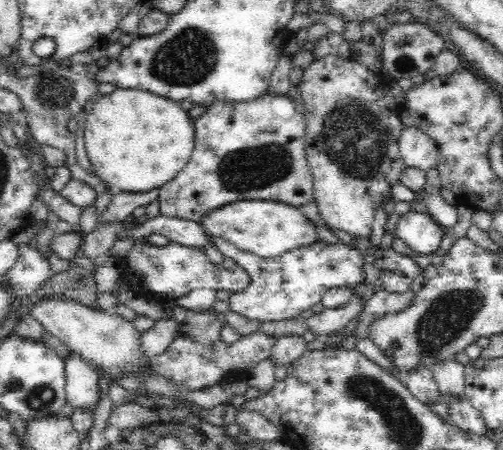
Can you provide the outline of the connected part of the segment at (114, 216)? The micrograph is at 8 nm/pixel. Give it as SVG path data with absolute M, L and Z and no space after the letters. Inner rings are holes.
M151 190L145 194L115 194L105 212L97 218L99 224L107 222L125 222L127 216L133 214L135 208L139 206L149 206L159 198L159 190Z

